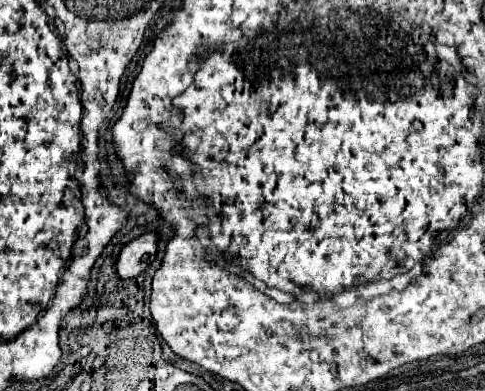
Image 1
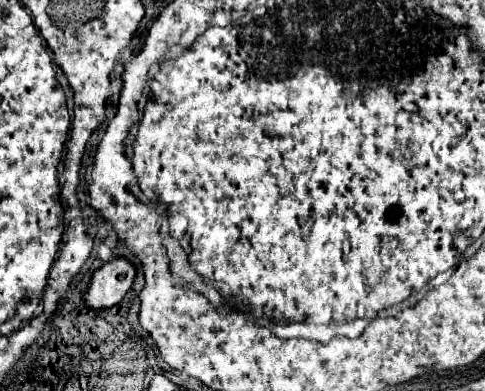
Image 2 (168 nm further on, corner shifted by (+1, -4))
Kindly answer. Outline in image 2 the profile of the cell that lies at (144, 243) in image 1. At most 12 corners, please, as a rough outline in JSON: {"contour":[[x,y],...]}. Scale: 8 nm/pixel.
{"contour":[[126,259],[94,271],[84,291],[90,309],[124,299],[134,281]]}

